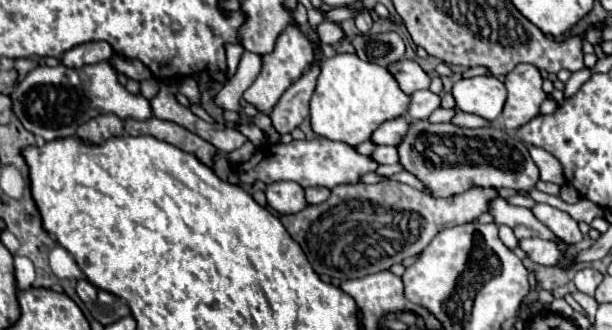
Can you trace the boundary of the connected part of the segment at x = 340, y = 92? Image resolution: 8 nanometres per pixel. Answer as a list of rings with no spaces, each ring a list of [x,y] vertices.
[[[337,53],[321,63],[317,87],[311,97],[311,129],[325,139],[355,147],[367,141],[383,121],[405,115],[409,103],[409,95],[399,89],[397,79],[387,67],[361,61],[355,53]]]

